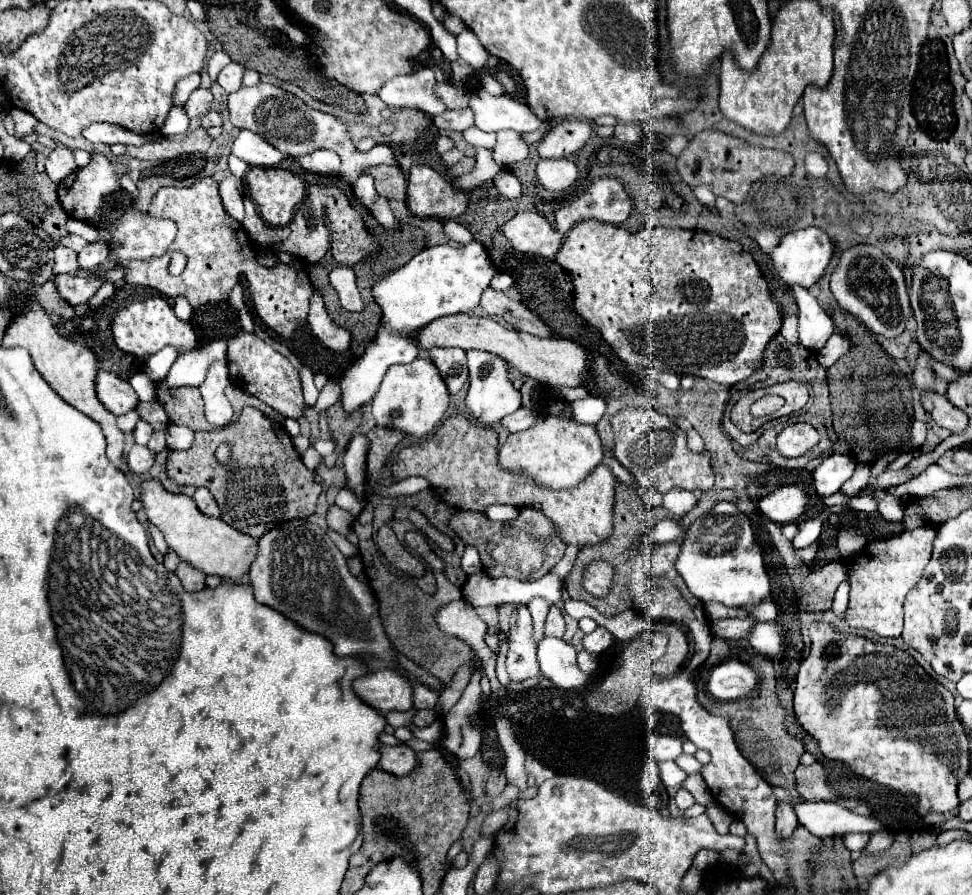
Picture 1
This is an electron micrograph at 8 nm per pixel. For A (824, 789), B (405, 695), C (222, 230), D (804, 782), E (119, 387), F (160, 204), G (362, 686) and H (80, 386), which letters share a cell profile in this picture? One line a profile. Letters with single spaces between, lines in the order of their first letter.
A D
B G
C F
E
H

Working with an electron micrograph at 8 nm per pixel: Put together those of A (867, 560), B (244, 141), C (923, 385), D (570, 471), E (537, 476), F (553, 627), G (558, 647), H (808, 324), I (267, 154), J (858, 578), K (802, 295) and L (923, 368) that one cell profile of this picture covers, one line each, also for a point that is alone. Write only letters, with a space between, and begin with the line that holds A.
A J
B I
C L
D E
F
G
H K

